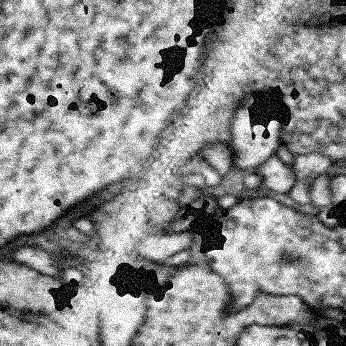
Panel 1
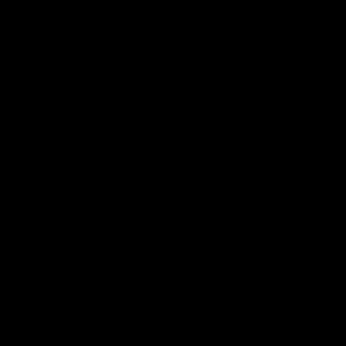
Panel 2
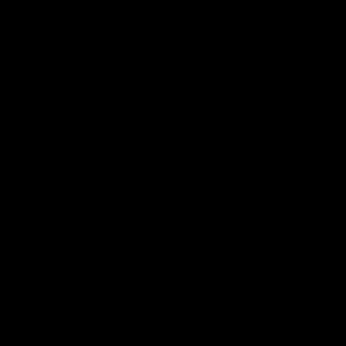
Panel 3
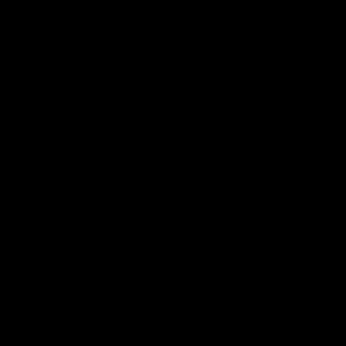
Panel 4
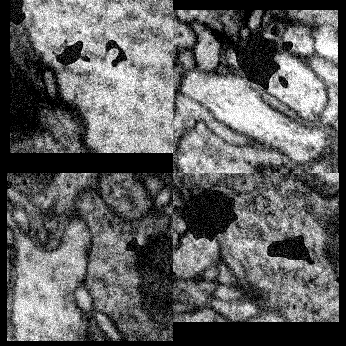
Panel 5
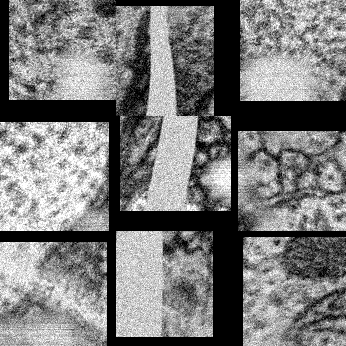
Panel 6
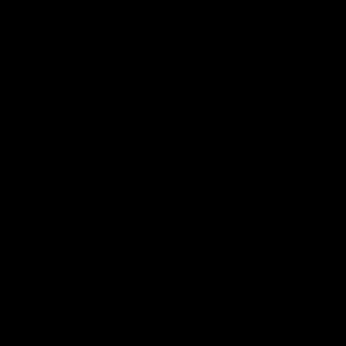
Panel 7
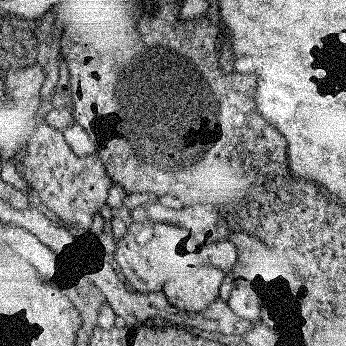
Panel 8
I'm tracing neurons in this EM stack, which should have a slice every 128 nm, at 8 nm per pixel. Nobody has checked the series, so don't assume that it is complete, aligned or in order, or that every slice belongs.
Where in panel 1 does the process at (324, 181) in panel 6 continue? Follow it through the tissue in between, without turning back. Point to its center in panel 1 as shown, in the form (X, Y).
(343, 190)

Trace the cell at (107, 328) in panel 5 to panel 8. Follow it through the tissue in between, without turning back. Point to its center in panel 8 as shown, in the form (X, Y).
(79, 141)

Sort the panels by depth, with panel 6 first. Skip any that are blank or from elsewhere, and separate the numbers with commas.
6, 1, 5, 8

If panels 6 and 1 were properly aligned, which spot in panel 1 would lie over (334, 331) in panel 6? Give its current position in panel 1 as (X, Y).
(273, 340)

